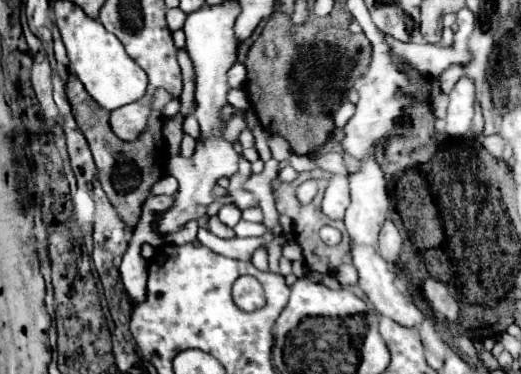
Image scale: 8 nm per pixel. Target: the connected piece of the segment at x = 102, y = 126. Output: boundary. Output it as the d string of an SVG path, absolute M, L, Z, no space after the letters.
M69 73L67 77L67 85L65 85L65 95L71 103L75 121L81 129L81 133L85 135L89 149L93 153L97 171L99 171L99 181L103 185L103 191L107 193L109 201L113 203L113 207L117 209L117 213L121 215L121 219L133 227L141 215L141 203L145 201L145 197L149 195L151 187L163 177L163 167L161 167L161 125L163 125L163 107L171 101L171 95L165 89L159 89L153 97L153 117L149 127L145 129L145 133L133 141L121 141L109 127L109 111L103 109L81 85L81 81L77 79L75 73Z

